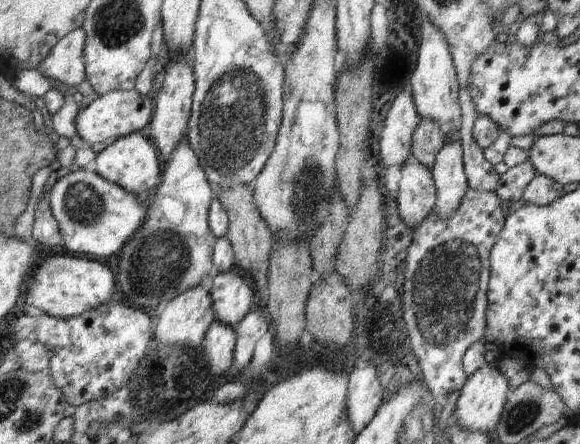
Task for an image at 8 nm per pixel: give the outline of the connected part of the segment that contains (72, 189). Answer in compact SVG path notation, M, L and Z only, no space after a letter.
M84 167L58 179L47 194L51 213L58 223L63 248L66 252L105 259L115 255L122 245L135 233L146 218L147 209L143 209L134 193L107 181L97 172Z

